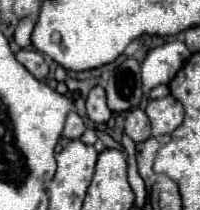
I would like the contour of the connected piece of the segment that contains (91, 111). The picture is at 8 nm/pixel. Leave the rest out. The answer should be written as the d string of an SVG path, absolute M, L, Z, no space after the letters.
M95 86L87 96L87 116L95 124L105 124L111 118L111 110L105 104L105 92L101 86Z

